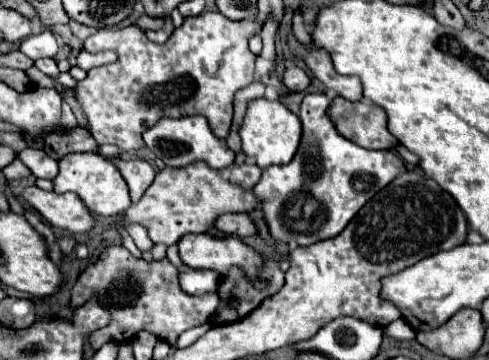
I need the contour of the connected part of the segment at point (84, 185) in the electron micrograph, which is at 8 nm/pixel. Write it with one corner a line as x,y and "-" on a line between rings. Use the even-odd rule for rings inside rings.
68,154
58,164
60,164
60,172
54,178
54,190
76,192
94,214
116,216
116,214
126,212
128,206
132,204
128,196
128,184
124,182
118,168
106,158
98,154

